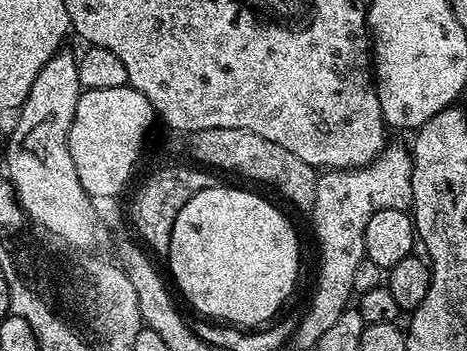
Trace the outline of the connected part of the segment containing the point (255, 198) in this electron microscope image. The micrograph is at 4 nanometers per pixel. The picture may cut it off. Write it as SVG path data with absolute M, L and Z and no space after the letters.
M217 184L198 192L198 196L178 212L166 261L172 269L174 286L176 281L175 289L184 293L185 300L197 310L197 315L235 327L256 328L271 323L281 313L279 310L283 308L284 301L291 296L296 277L300 274L296 265L296 247L299 244L291 220L274 203L248 190Z

